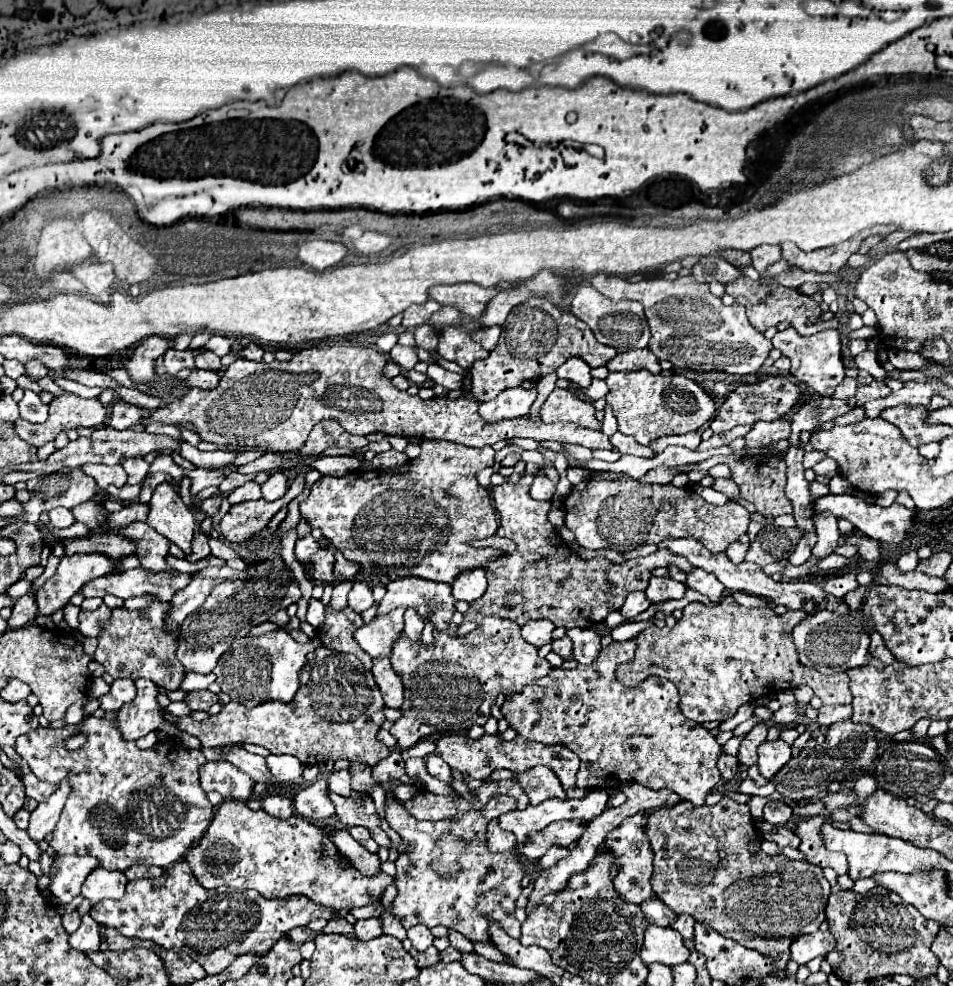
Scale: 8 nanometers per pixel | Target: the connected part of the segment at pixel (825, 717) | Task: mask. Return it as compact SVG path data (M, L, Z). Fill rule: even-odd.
M821 706L819 708L819 716L817 716L817 724L819 726L831 726L833 722L851 718L851 706Z

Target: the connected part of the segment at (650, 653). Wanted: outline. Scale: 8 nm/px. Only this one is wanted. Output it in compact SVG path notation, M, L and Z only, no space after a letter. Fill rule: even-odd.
M731 594L713 606L691 602L683 608L683 618L673 628L651 626L635 636L635 658L619 666L617 678L625 686L637 686L651 674L671 680L681 694L681 712L699 724L709 720L723 722L723 714L735 714L741 704L749 702L747 698L775 696L799 684L811 686L823 704L851 704L853 696L845 672L825 676L815 668L803 666L797 658L791 630L807 616L805 610L787 610L779 616L771 608L745 608Z

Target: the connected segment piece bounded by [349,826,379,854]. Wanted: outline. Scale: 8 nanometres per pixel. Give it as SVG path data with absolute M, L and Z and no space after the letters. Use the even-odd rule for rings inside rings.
M351 826L351 828L349 828L349 834L351 834L363 848L367 848L369 852L373 852L373 854L377 852L379 846L377 846L377 842L371 838L371 834L369 834L367 828L363 828L363 826Z

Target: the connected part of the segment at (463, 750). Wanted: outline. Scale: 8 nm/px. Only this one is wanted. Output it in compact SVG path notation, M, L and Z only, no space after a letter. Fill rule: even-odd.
M449 734L449 736L439 738L435 744L437 744L439 756L453 770L459 770L461 774L469 774L471 778L487 778L497 768L523 772L523 770L529 770L531 766L545 764L545 766L551 766L551 770L555 770L555 774L563 782L565 790L575 786L575 774L577 774L577 768L579 768L579 758L571 750L567 750L565 746L545 746L545 744L537 744L537 742L529 744L521 736L517 736L511 742L505 742L501 738L501 734L485 734L479 740L471 740L465 734L457 734L457 736Z

